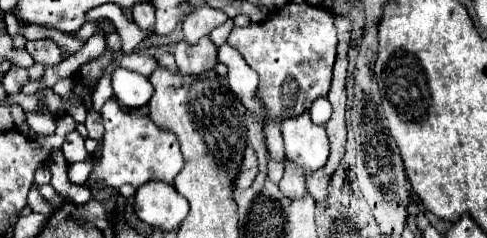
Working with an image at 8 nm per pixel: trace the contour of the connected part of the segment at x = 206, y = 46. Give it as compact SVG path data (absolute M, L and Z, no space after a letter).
M206 36L200 40L200 44L190 46L186 42L176 44L176 66L180 74L196 76L206 70L212 70L218 64L218 48L216 44Z

